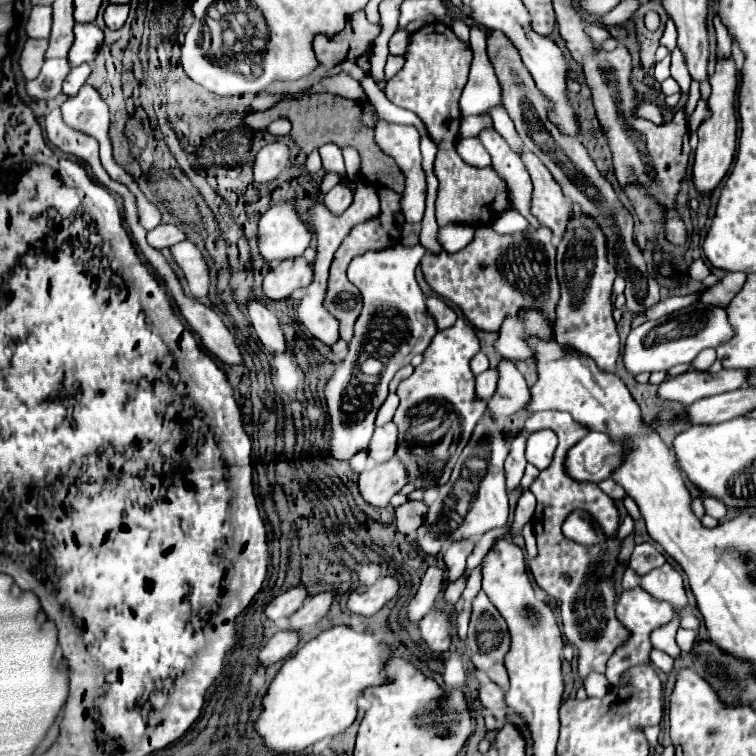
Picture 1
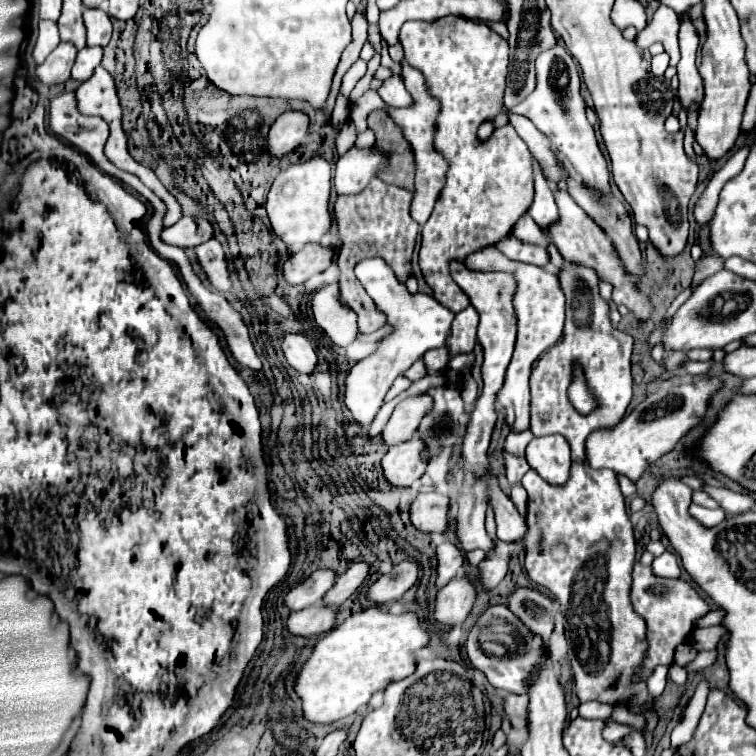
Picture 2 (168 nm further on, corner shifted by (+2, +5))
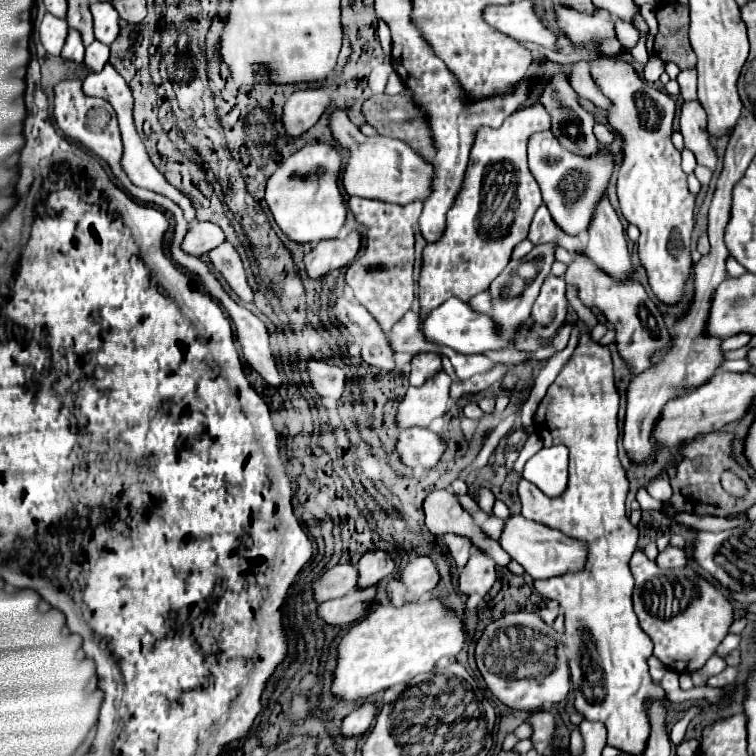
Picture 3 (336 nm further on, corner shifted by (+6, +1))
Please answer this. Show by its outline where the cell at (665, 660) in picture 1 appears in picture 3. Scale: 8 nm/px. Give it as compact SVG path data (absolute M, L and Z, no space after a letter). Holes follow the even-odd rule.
M727 635L727 637L721 641L721 645L717 647L715 655L719 655L719 657L725 659L733 649L737 649L737 645L739 645L739 635Z

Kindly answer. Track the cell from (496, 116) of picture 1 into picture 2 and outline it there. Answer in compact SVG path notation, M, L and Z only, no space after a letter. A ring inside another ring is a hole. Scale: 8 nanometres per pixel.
M535 163L535 201L529 207L529 215L543 229L549 229L553 223L559 221L559 209L551 185L545 181L545 175L537 163Z

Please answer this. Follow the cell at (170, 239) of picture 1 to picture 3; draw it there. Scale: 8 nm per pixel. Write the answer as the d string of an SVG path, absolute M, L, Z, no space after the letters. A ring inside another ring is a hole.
M191 223L183 241L181 241L181 249L187 253L187 255L195 255L195 257L201 257L205 253L209 253L213 247L217 247L219 243L223 243L225 235L223 231L215 225L215 223Z

